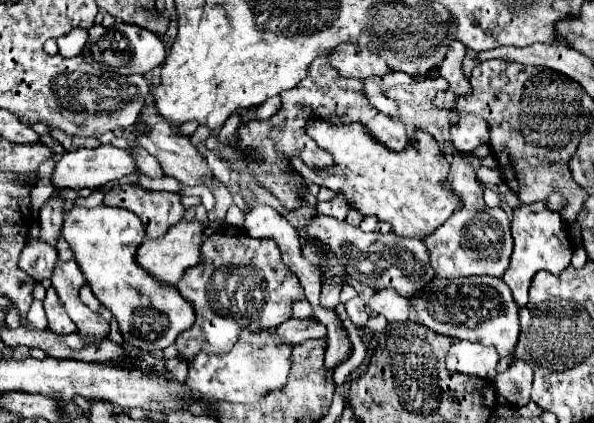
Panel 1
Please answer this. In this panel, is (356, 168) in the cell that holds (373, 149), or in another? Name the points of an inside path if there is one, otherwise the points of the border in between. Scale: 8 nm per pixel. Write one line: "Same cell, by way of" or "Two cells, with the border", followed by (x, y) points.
Same cell, by way of (368, 162)

